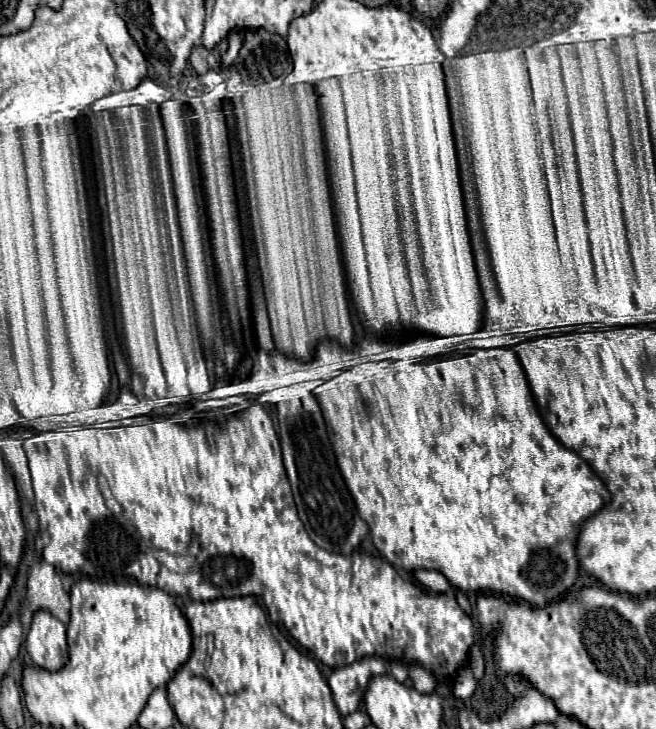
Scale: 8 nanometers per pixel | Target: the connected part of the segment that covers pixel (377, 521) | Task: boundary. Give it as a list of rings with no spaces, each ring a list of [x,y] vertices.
[[[477,349],[475,355],[459,355],[459,357],[449,357],[449,359],[437,359],[437,361],[419,361],[419,363],[413,363],[413,361],[379,361],[379,363],[363,363],[363,365],[357,365],[353,369],[349,369],[345,375],[339,375],[337,381],[333,379],[331,385],[329,383],[323,383],[319,387],[315,387],[315,397],[319,399],[319,405],[323,409],[323,417],[327,421],[327,429],[329,429],[329,437],[331,437],[331,443],[333,443],[333,449],[335,449],[335,455],[337,455],[337,463],[339,463],[339,469],[345,477],[345,483],[355,499],[355,505],[357,505],[357,511],[361,515],[361,519],[367,521],[369,529],[371,529],[371,537],[373,537],[373,543],[375,547],[379,549],[379,553],[393,565],[393,567],[399,567],[399,569],[405,569],[405,571],[415,571],[415,569],[433,569],[433,571],[439,571],[443,573],[451,585],[455,585],[457,589],[463,589],[463,591],[489,591],[489,593],[499,593],[499,595],[509,595],[509,597],[515,597],[515,599],[523,599],[535,607],[545,607],[547,603],[555,601],[555,599],[561,599],[565,593],[569,593],[575,585],[577,585],[577,579],[579,579],[579,573],[581,573],[581,567],[579,567],[579,559],[577,559],[577,537],[579,537],[579,529],[581,525],[591,517],[595,515],[599,509],[603,509],[609,501],[611,501],[611,493],[607,491],[607,487],[603,485],[603,481],[595,475],[595,471],[579,457],[575,455],[573,451],[565,449],[553,435],[551,431],[545,427],[543,419],[539,417],[537,413],[537,405],[533,401],[533,395],[527,387],[527,377],[523,375],[523,367],[517,359],[517,355],[513,353],[513,349]]]

